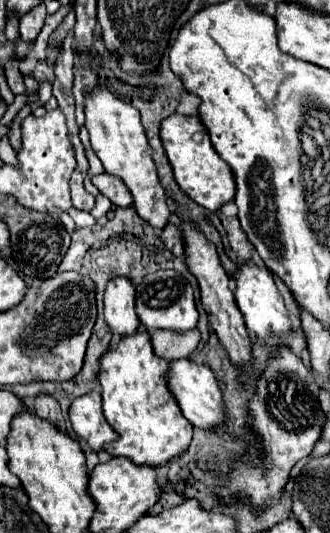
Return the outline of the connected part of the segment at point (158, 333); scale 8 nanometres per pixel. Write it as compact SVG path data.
M155 330L149 334L153 352L163 360L179 360L189 358L189 354L197 348L201 336L199 330L189 332L171 332L171 330Z

